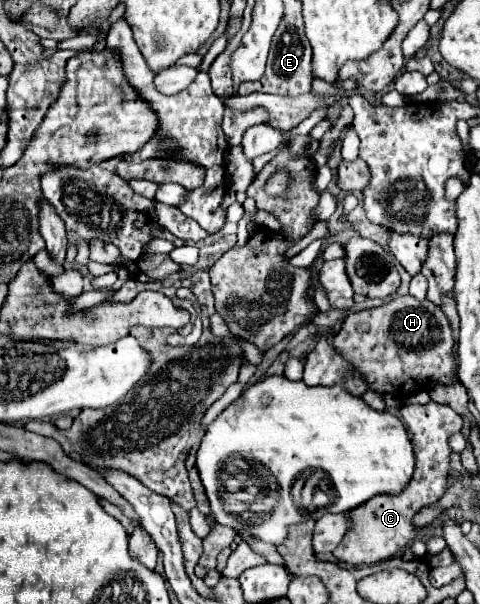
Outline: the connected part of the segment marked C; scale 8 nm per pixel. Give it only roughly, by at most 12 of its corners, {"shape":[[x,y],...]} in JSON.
{"shape":[[441,403],[403,405],[415,473],[399,495],[349,511],[333,555],[353,565],[393,557],[413,517],[447,489],[449,437],[463,419]]}

